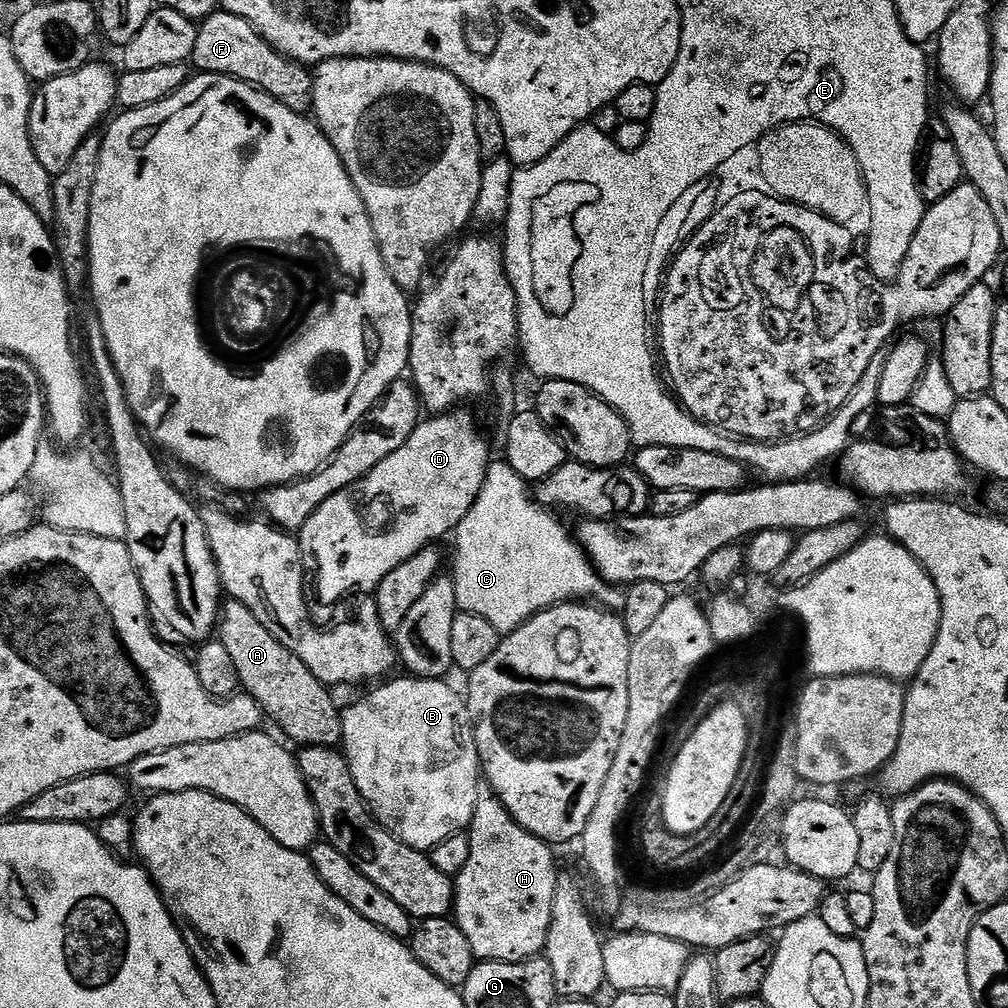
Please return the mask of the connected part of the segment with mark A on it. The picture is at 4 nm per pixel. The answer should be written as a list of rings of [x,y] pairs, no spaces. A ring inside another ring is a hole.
[[[229,599],[222,608],[222,619],[218,624],[218,640],[224,644],[227,653],[230,654],[231,661],[234,662],[235,669],[240,679],[240,688],[247,695],[256,700],[256,705],[260,707],[261,713],[268,716],[296,743],[296,746],[307,746],[309,748],[336,748],[341,743],[344,734],[342,723],[342,712],[332,701],[329,689],[310,670],[306,665],[295,656],[242,602]]]

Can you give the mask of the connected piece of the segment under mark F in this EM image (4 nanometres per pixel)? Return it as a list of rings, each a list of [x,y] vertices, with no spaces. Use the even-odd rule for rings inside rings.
[[[217,10],[201,21],[197,29],[191,63],[197,71],[233,77],[267,93],[294,110],[305,115],[312,109],[313,82],[311,71],[305,66],[281,55],[257,34],[244,18],[232,12]]]

